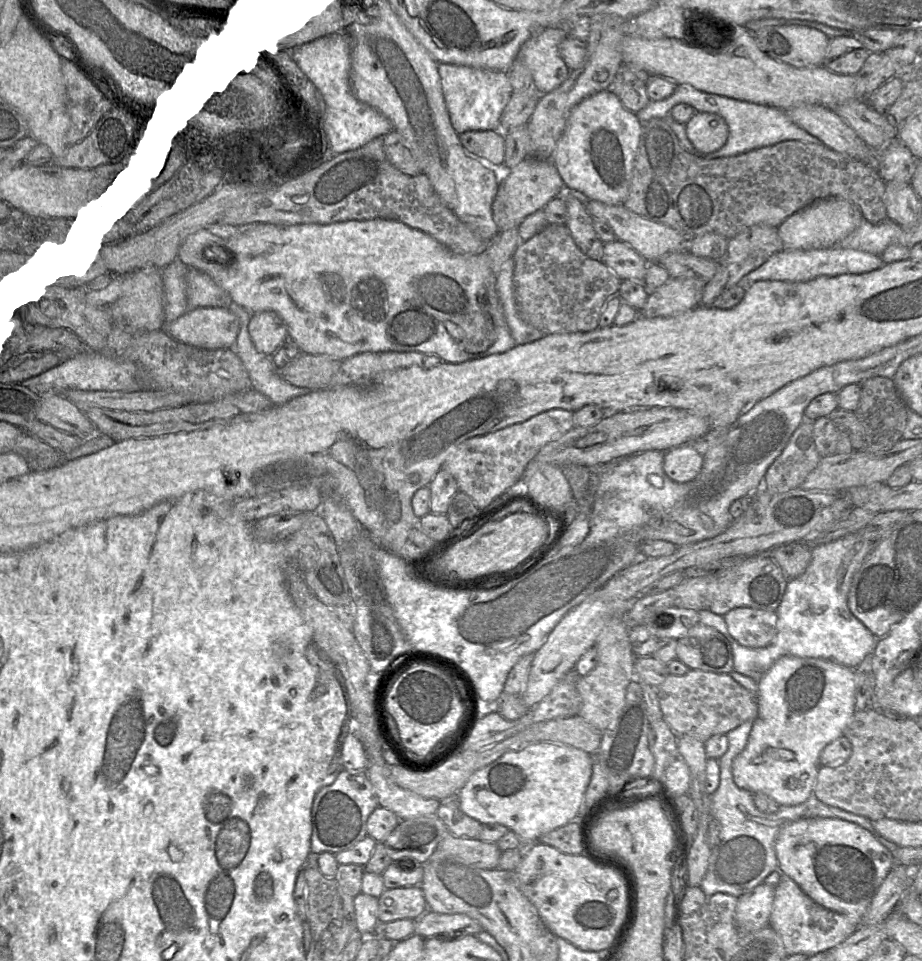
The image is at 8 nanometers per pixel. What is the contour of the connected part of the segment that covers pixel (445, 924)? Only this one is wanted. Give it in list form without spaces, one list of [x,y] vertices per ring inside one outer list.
[[[427,910],[415,921],[414,934],[438,937],[438,933],[461,933],[461,936],[465,936],[482,930],[479,922],[465,914],[441,914]]]

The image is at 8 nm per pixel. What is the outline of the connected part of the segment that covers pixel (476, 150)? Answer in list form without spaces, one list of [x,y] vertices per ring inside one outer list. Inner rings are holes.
[[[469,130],[459,134],[463,147],[472,154],[485,158],[495,165],[503,164],[505,132],[497,130]]]

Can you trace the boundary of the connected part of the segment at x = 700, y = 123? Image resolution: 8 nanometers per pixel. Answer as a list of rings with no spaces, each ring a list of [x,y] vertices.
[[[696,112],[685,124],[686,135],[698,155],[718,151],[727,141],[729,129],[718,114]]]

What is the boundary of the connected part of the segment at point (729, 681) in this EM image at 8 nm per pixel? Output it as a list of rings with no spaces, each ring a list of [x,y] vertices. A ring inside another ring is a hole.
[[[689,670],[683,676],[668,674],[657,688],[663,720],[678,737],[691,736],[706,742],[714,735],[727,734],[758,714],[757,696],[737,683],[730,674]]]

